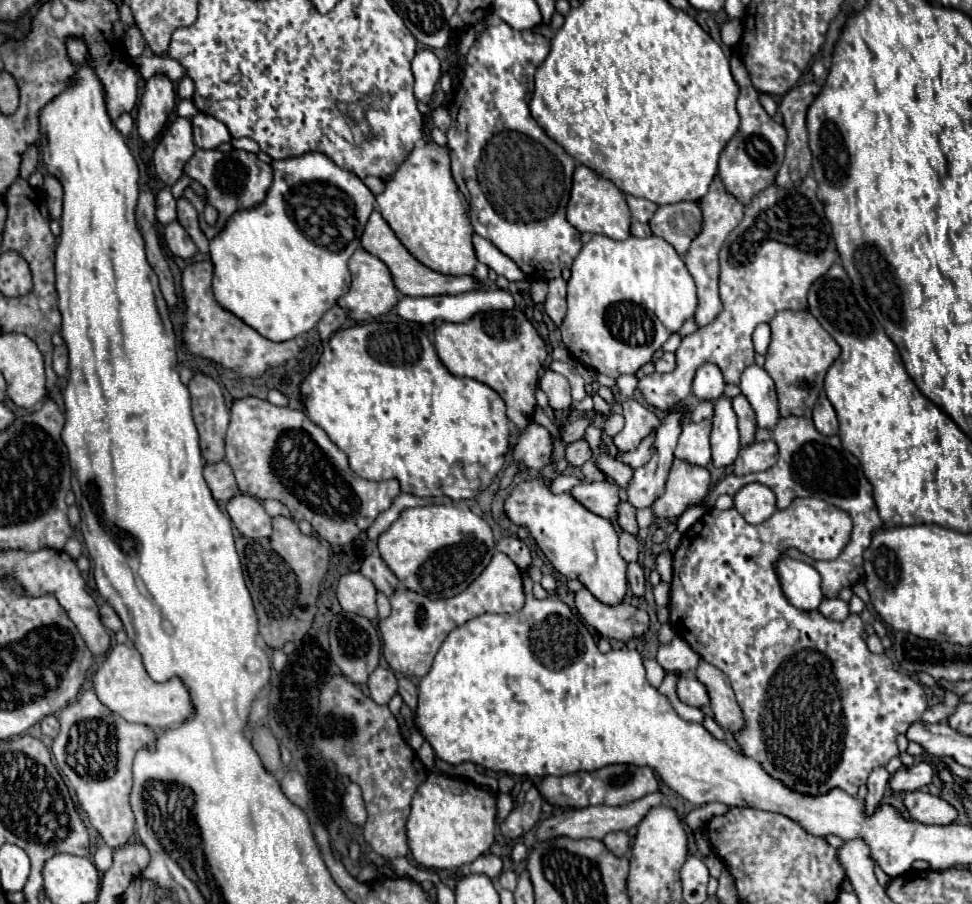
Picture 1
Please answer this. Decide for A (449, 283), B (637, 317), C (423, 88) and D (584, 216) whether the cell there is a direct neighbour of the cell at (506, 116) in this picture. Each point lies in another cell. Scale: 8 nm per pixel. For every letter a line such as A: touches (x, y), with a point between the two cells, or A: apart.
A: apart
B: touches (576, 256)
C: apart
D: touches (567, 203)

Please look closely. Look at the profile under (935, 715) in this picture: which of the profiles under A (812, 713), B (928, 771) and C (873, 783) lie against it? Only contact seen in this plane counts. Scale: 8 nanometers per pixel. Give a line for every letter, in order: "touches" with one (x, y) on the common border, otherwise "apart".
A: touches (923, 711)
B: apart
C: apart

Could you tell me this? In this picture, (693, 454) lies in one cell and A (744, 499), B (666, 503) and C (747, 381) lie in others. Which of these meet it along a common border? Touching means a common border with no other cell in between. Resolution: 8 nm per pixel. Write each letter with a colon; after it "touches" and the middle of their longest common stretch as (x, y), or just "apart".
A: apart
B: touches (691, 462)
C: apart

